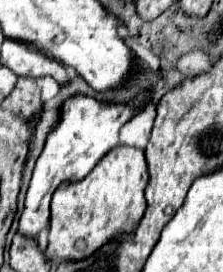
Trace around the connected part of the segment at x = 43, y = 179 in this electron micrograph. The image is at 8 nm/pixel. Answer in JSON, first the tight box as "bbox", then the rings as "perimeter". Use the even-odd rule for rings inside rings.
{"bbox":[18,95,136,239],"perimeter":[[[76,95],[68,99],[62,107],[62,117],[54,131],[48,135],[46,147],[42,155],[36,161],[32,181],[28,185],[26,193],[26,203],[24,211],[20,215],[18,223],[18,235],[26,239],[36,239],[40,231],[48,225],[50,221],[50,199],[52,193],[62,185],[62,183],[76,183],[82,181],[94,165],[118,143],[118,133],[120,127],[134,115],[136,103],[130,105],[108,105],[100,103],[92,97]]]}

